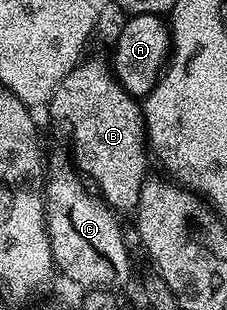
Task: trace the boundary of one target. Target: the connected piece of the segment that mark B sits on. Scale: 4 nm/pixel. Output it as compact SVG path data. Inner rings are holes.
M81 60L66 75L66 79L58 83L52 98L46 102L47 109L72 140L71 160L75 168L95 186L109 209L131 214L149 176L150 150L143 108L137 98L131 97L122 88L116 74L112 72L111 64L107 60Z

